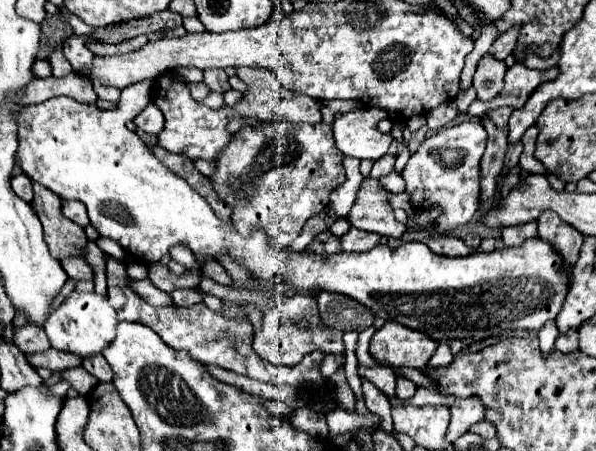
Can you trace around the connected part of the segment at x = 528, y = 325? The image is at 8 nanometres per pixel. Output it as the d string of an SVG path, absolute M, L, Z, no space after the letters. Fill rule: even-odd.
M139 81L123 89L119 105L111 111L101 111L95 105L79 103L71 97L53 97L39 105L29 105L19 115L19 149L17 163L23 167L31 181L37 181L57 193L61 199L77 199L85 203L91 225L101 237L115 239L131 257L145 265L159 263L163 255L175 245L189 247L195 255L219 257L229 255L243 265L253 277L261 281L283 281L295 287L295 291L329 291L341 293L371 309L371 313L383 321L395 321L405 327L417 329L435 341L447 341L453 353L485 337L497 335L497 331L511 329L541 329L547 319L555 319L563 299L567 295L567 275L559 273L561 257L555 249L539 239L529 239L521 247L503 247L491 253L475 251L469 257L445 257L433 253L425 243L409 241L395 249L389 245L375 245L367 253L313 253L313 251L289 251L289 247L271 245L265 229L251 229L249 237L239 237L231 221L219 219L205 197L201 197L183 177L165 167L143 139L125 127L125 121L135 119L151 101L153 81Z

